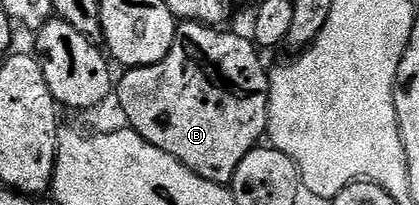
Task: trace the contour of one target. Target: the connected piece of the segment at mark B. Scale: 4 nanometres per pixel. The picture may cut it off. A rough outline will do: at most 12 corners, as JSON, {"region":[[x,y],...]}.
{"region":[[178,22],[124,72],[132,130],[214,185],[266,138],[252,38]]}

